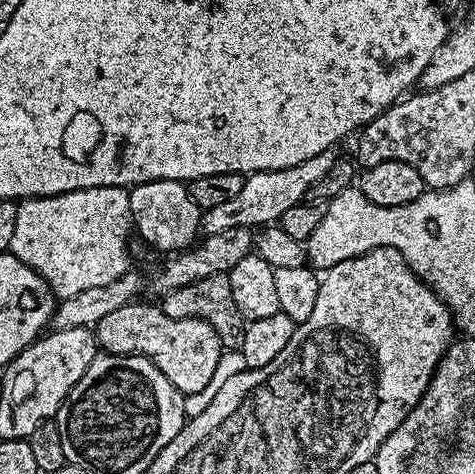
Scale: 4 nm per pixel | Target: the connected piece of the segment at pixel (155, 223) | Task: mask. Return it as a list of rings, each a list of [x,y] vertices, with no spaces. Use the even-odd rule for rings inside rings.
[[[155,180],[132,187],[129,190],[129,216],[136,237],[142,238],[146,247],[182,252],[198,241],[199,211],[184,182]]]

